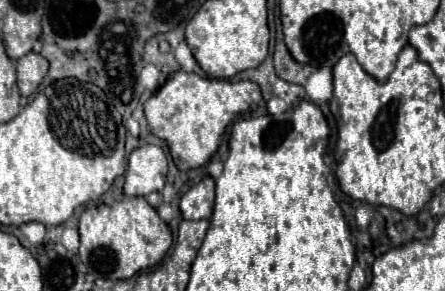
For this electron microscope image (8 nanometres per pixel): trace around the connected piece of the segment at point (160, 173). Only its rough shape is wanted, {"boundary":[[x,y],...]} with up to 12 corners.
{"boundary":[[160,147],[130,153],[124,193],[162,191],[168,161]]}

